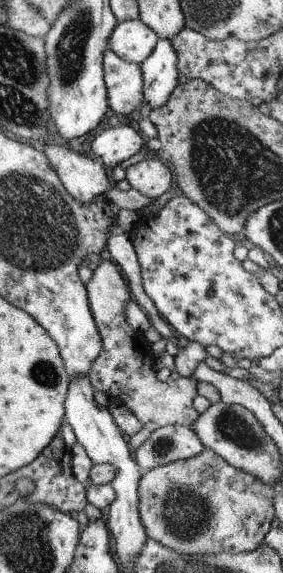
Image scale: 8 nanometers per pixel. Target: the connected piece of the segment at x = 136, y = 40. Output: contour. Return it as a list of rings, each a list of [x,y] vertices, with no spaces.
[[[138,20],[118,22],[107,39],[107,49],[120,59],[133,64],[141,64],[152,53],[157,35]]]

